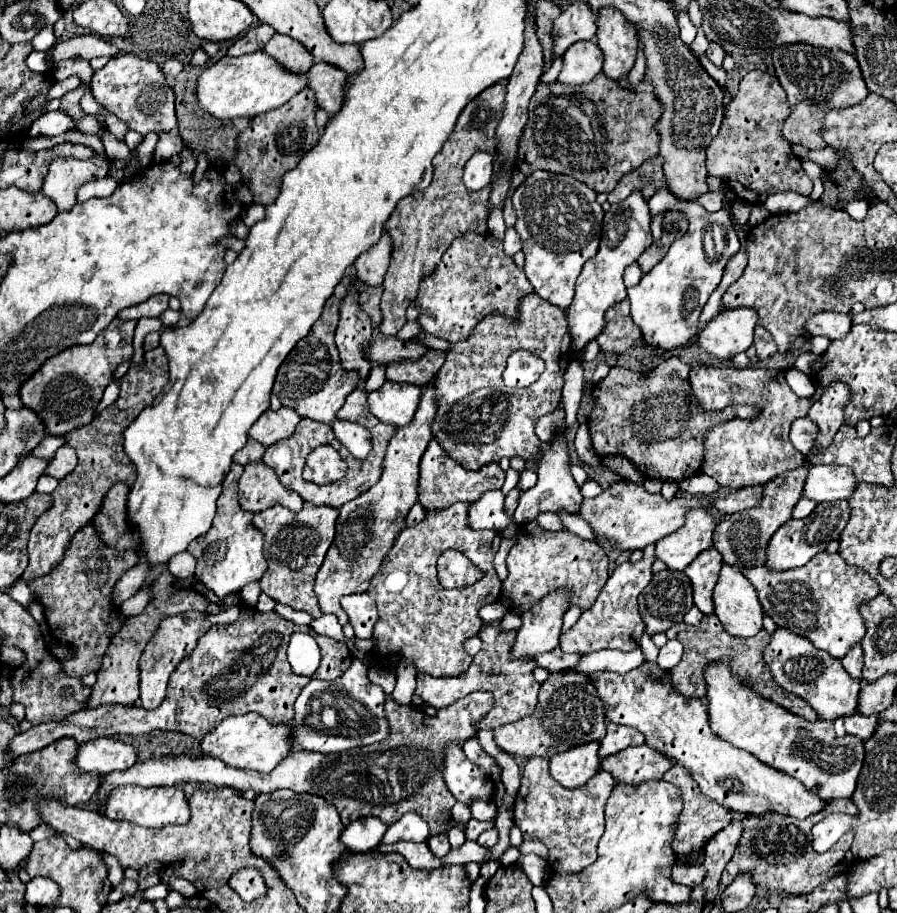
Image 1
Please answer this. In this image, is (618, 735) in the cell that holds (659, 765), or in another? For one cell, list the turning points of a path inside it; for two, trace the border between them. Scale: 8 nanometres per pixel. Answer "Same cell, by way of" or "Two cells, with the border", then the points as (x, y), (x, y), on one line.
Two cells, with the border (600, 759), (611, 756), (611, 754), (617, 754), (617, 752), (621, 752), (625, 748), (645, 744)

